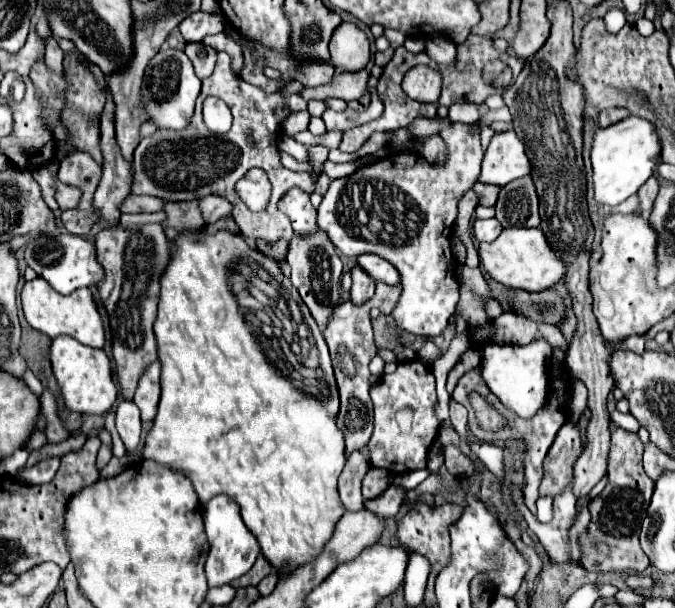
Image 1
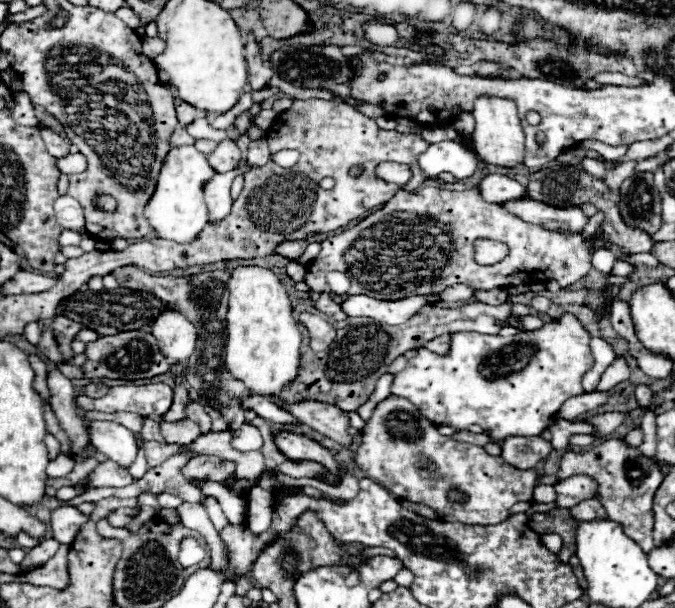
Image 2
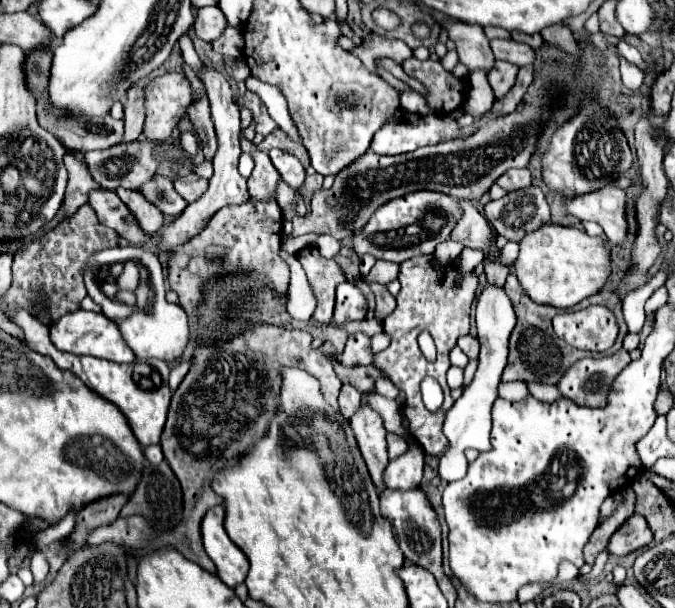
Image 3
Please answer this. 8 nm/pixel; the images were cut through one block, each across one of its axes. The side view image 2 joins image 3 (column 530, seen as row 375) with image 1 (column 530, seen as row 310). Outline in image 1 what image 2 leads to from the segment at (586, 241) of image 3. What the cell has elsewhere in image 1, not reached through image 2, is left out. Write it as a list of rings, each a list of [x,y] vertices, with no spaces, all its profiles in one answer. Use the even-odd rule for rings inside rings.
[[[512,226],[510,230],[502,230],[502,234],[478,248],[484,270],[506,288],[522,288],[528,292],[542,292],[554,284],[558,284],[566,276],[566,262],[552,250],[540,228]]]

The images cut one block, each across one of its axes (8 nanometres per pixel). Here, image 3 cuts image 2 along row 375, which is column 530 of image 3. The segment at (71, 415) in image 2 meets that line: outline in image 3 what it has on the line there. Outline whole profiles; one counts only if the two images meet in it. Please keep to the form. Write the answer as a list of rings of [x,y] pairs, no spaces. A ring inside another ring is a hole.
[[[490,40],[490,46],[496,60],[506,60],[518,66],[526,66],[534,62],[534,50],[528,44],[514,40]]]

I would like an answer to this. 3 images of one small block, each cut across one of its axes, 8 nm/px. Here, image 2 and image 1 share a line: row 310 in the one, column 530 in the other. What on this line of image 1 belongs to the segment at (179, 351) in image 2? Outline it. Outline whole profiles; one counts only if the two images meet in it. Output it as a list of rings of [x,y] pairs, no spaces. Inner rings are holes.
[[[514,130],[498,132],[490,140],[490,146],[482,160],[480,182],[506,186],[516,178],[528,178],[532,172],[530,160],[524,154],[524,144],[516,138]]]

